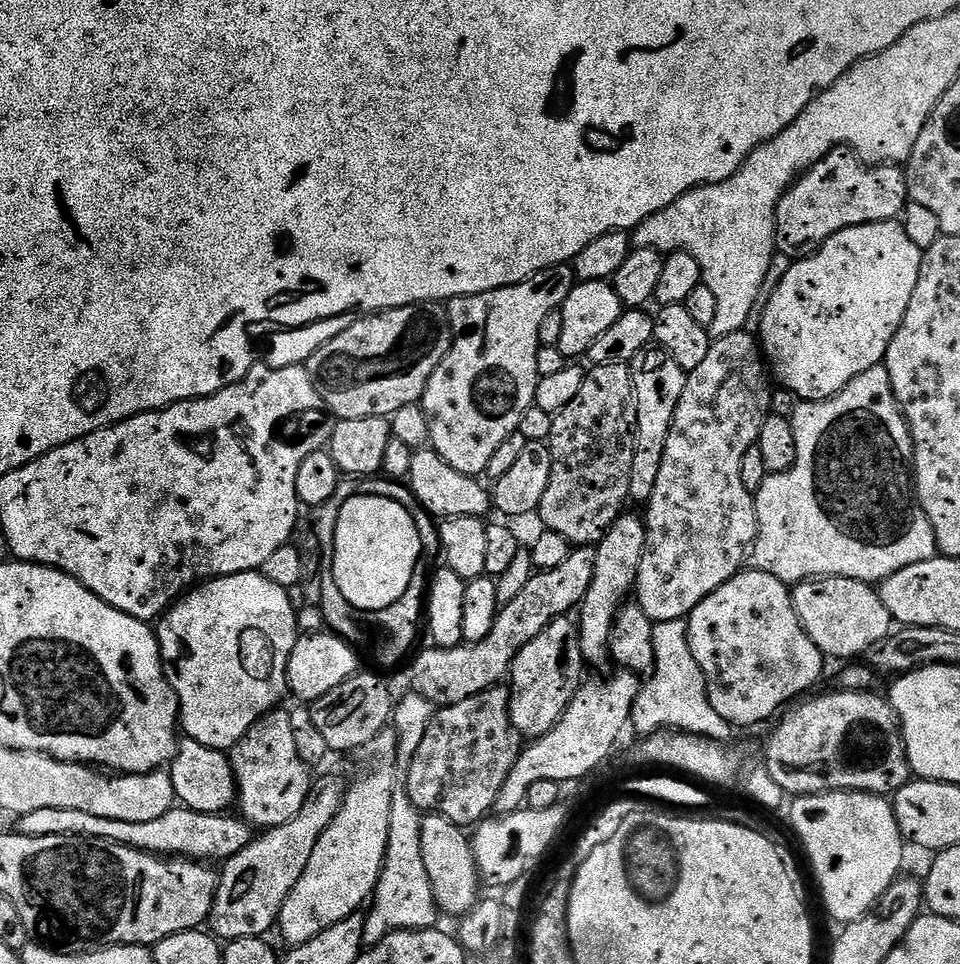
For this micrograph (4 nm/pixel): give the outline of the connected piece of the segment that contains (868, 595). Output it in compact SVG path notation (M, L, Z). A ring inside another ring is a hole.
M821 576L811 580L804 580L791 589L794 610L814 646L823 652L825 657L837 656L840 662L848 662L853 658L863 657L869 650L880 644L893 631L894 621L890 610L882 602L879 591L873 585L863 584L861 580L854 578L842 578L841 576Z

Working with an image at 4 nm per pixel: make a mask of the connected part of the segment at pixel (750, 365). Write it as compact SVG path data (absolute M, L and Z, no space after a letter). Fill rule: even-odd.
M741 330L734 334L713 339L710 346L710 354L706 354L706 359L702 366L698 366L694 371L688 373L688 381L682 390L682 398L678 398L678 406L672 415L670 422L670 438L666 438L666 454L662 454L662 467L658 469L658 478L654 482L654 494L646 505L646 523L648 533L646 534L646 550L642 554L642 566L638 566L638 578L634 589L634 600L640 603L640 608L649 621L661 624L671 620L682 620L687 618L718 586L722 586L730 578L734 578L737 572L745 567L750 556L750 549L756 543L756 531L758 530L758 518L756 517L756 501L753 493L742 486L742 458L746 455L746 450L756 447L756 439L762 430L762 422L770 414L772 406L773 389L768 388L770 376L766 371L766 361L762 355L762 349L755 335L751 336L751 331Z

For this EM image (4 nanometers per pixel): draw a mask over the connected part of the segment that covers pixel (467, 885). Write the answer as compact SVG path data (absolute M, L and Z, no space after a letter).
M435 814L423 817L422 862L426 862L426 874L430 874L430 886L434 890L436 907L441 913L449 912L453 918L465 916L481 899L482 877L476 868L469 833L461 825L450 822L450 818Z

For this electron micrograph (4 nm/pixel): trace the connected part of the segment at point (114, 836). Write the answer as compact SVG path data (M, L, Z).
M174 806L162 818L154 818L150 822L118 822L110 818L98 818L98 814L82 814L82 810L30 810L30 814L19 817L18 831L21 836L46 838L47 836L89 836L99 840L118 842L122 846L130 846L134 850L148 852L152 856L165 858L183 858L201 862L223 862L229 860L238 850L242 850L254 838L253 825L236 814L221 814L219 812L199 812L183 806Z

